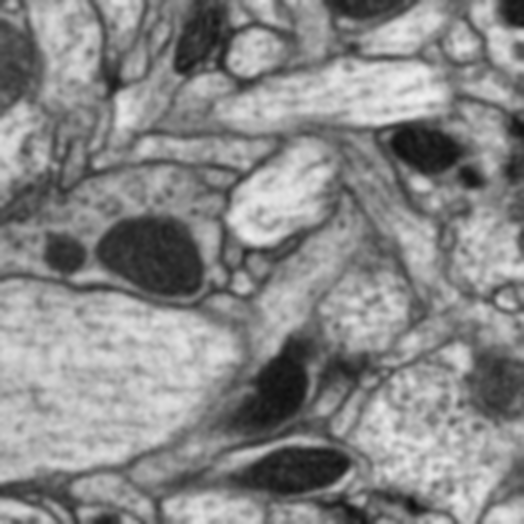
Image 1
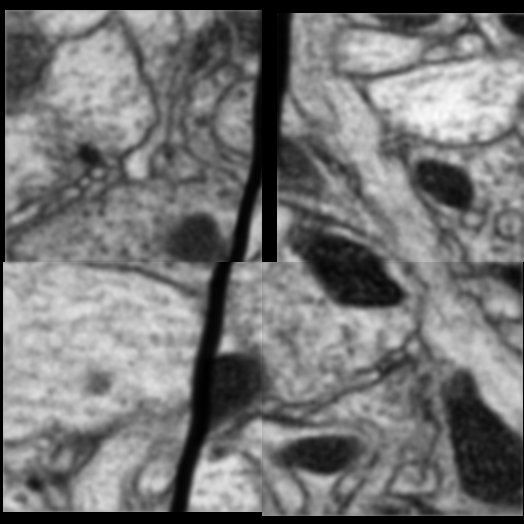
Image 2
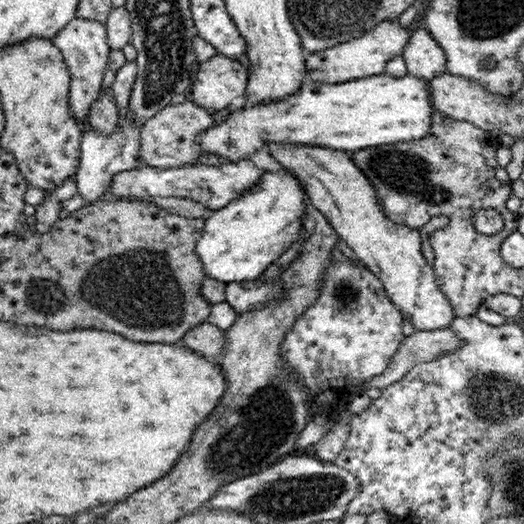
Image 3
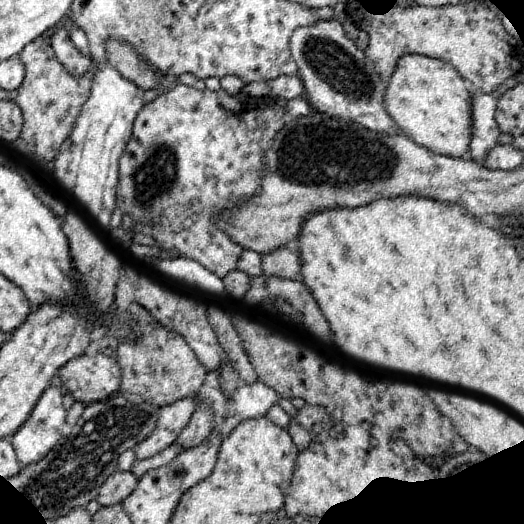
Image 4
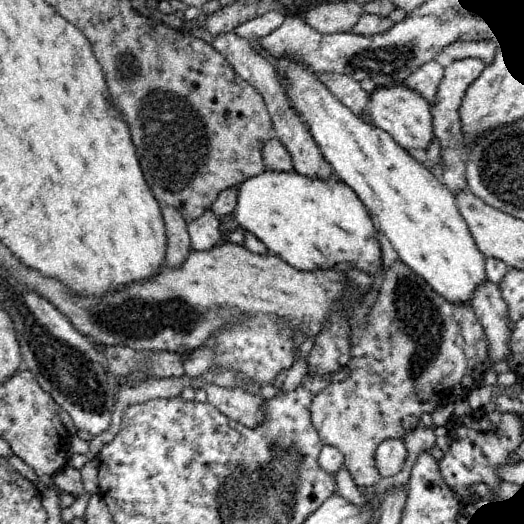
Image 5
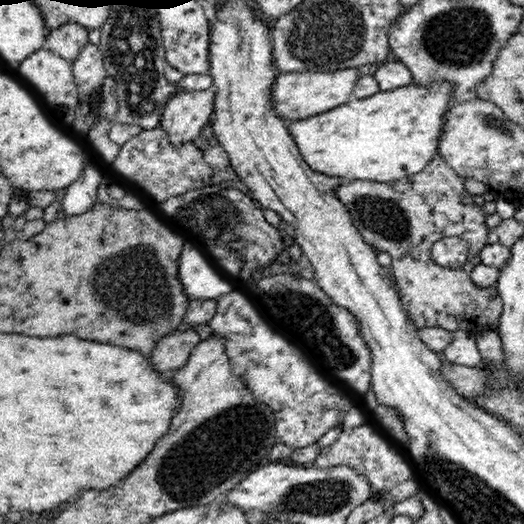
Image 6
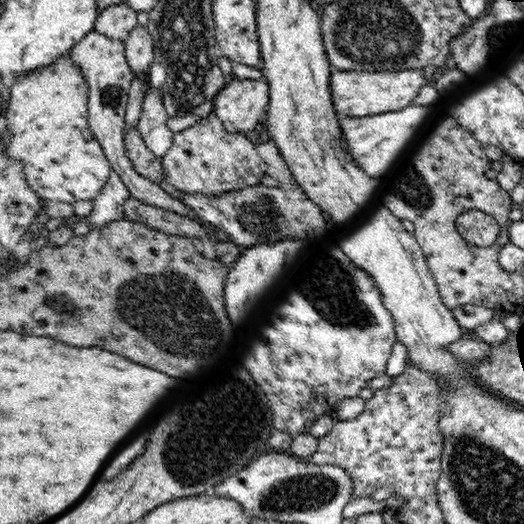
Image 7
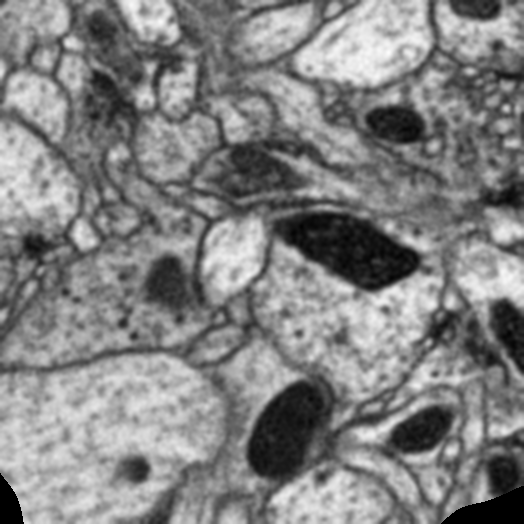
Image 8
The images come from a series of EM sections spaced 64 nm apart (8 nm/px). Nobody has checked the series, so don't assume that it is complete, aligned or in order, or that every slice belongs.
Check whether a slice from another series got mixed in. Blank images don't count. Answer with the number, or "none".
none

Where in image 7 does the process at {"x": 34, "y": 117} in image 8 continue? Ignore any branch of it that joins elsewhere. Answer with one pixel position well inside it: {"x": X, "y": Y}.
{"x": 108, "y": 74}

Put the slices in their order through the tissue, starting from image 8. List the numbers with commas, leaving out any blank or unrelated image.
8, 2, 6, 7, 4, 3, 1, 5

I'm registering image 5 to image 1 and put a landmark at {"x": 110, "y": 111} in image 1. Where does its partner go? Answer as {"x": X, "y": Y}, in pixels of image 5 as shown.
{"x": 273, "y": 25}

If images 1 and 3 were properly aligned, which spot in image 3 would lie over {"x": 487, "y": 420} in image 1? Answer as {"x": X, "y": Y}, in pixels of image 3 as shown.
{"x": 479, "y": 435}

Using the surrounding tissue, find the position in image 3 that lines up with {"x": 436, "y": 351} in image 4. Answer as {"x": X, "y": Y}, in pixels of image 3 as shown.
{"x": 31, "y": 401}

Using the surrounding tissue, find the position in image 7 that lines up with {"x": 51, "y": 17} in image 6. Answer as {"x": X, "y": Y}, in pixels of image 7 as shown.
{"x": 97, "y": 2}

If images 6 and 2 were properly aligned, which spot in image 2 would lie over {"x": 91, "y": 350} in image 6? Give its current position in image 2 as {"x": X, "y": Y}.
{"x": 155, "y": 287}

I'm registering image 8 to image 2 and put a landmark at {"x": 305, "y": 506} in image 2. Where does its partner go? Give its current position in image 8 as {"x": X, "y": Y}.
{"x": 420, "y": 488}

